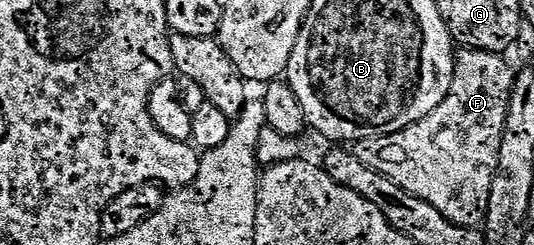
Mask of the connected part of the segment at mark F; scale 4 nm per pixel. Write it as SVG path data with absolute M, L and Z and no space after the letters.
M464 48L456 53L453 61L453 81L447 98L431 110L419 122L407 126L390 136L378 136L376 140L356 141L355 151L359 162L395 182L407 194L435 206L443 218L460 228L477 228L484 225L487 206L491 198L491 182L499 162L501 139L505 133L509 96L513 93L514 69L509 69L504 55L484 52L478 48Z

